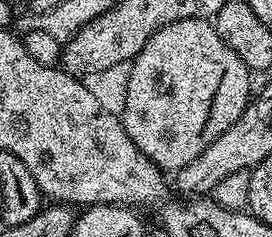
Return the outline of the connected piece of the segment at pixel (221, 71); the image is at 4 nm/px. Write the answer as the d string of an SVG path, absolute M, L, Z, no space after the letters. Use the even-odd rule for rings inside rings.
M204 18L176 20L160 28L131 62L128 92L120 115L122 127L128 136L132 136L132 144L136 144L148 160L155 162L159 170L176 172L192 164L220 132L228 132L228 128L240 120L252 97L250 78L251 70L232 48L228 48L228 44L224 44L224 40L220 40L213 21Z

